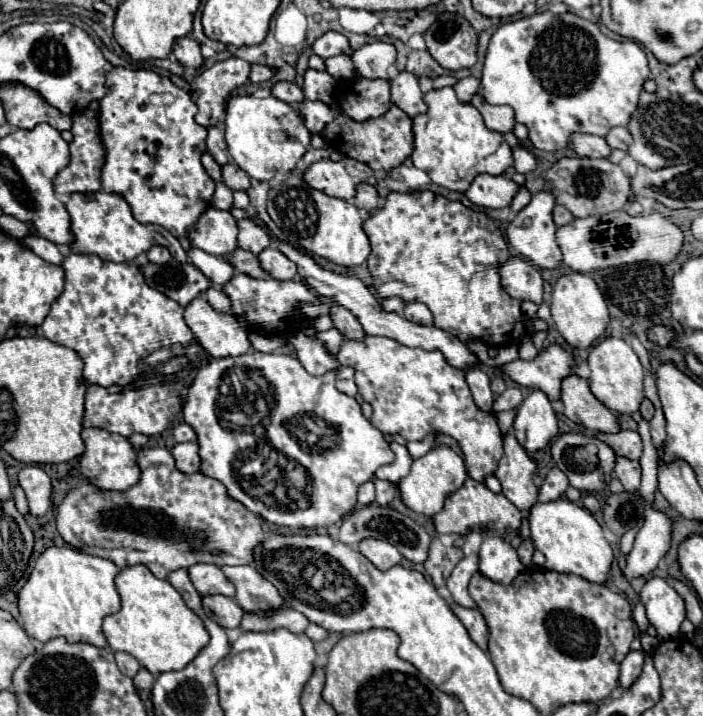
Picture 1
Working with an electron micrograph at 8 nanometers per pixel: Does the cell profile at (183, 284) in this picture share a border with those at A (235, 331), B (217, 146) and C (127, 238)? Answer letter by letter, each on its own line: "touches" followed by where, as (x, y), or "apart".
A: touches (192, 300)
B: apart
C: touches (180, 262)

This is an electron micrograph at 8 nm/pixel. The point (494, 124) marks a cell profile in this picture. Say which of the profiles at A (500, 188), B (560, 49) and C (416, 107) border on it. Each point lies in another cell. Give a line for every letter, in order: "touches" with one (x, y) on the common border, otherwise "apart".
A: apart
B: touches (499, 105)
C: apart

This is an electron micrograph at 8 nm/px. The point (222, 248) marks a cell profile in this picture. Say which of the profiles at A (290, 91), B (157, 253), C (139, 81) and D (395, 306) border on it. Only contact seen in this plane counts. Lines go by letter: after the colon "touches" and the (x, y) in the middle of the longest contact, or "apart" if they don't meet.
A: apart
B: apart
C: touches (197, 220)
D: apart

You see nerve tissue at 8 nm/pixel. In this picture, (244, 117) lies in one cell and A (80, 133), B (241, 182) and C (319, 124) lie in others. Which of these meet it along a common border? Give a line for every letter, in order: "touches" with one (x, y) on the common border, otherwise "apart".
A: apart
B: touches (242, 169)
C: touches (303, 120)

